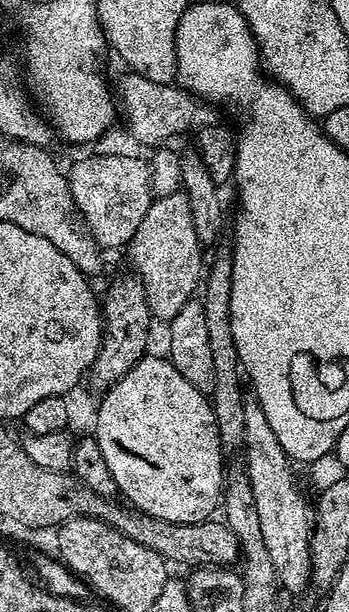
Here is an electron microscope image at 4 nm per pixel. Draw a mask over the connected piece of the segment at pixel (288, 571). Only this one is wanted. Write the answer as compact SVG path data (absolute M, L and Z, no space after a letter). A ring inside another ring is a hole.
M248 394L244 398L244 442L242 445L243 467L248 474L250 490L254 490L254 506L258 506L258 527L262 529L262 538L266 541L266 550L270 553L270 562L274 562L277 581L283 591L293 594L304 592L312 584L312 563L310 562L310 542L314 527L314 512L304 501L296 486L292 474L293 463L288 459L286 450L282 450L278 438L274 435L274 429L270 422L266 422L266 414L262 414L262 406L256 401L255 395Z

